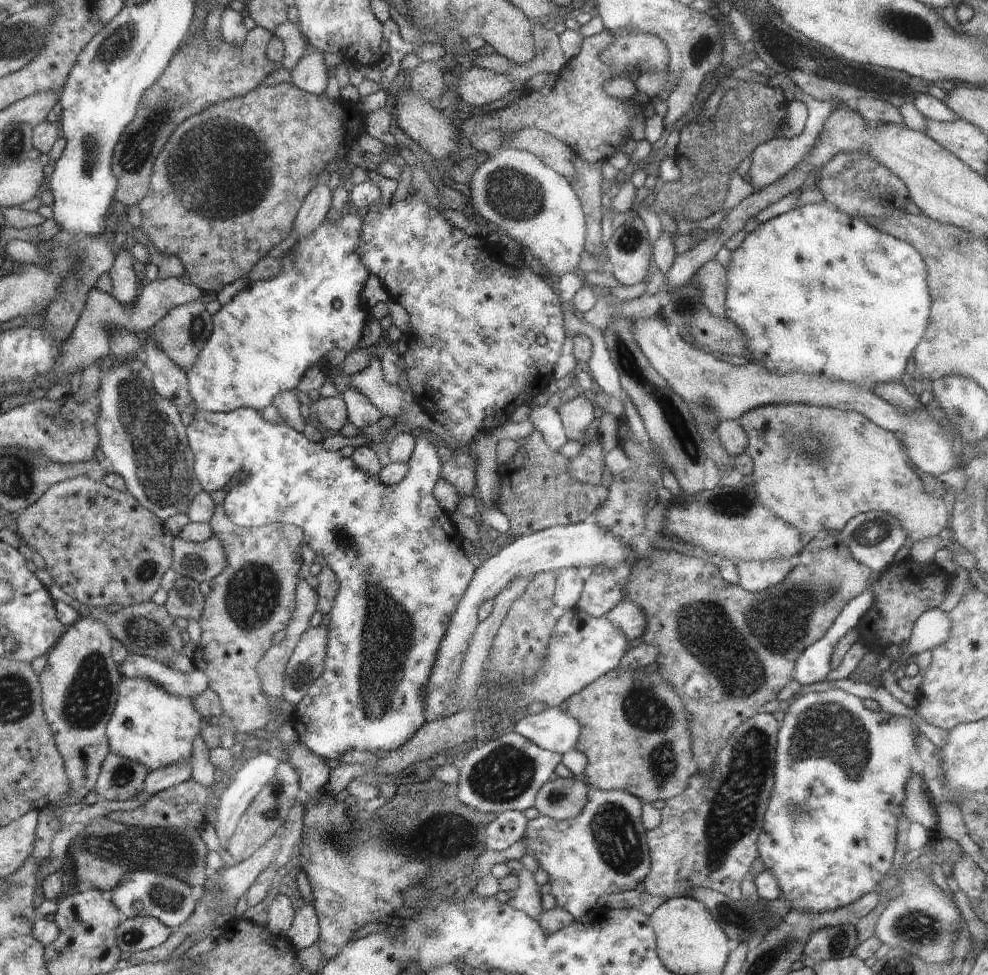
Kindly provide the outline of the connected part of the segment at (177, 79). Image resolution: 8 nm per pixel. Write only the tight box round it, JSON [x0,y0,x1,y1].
[113,26,282,206]

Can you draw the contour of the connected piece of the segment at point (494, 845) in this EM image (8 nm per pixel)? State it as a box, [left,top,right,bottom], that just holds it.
[487,811,529,852]

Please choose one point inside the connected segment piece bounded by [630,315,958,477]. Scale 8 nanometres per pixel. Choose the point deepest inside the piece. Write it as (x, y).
(728, 391)

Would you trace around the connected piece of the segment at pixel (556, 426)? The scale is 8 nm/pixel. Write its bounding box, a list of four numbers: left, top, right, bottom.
[529,406,569,454]

